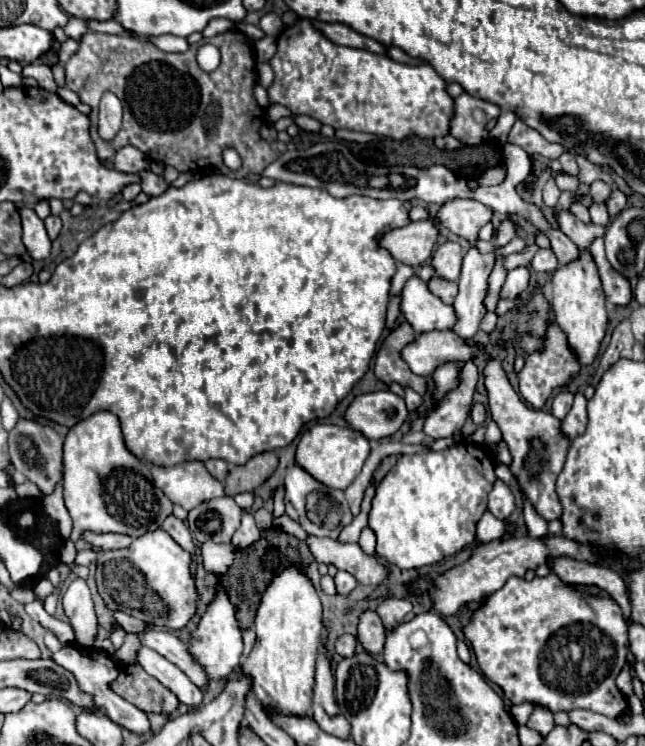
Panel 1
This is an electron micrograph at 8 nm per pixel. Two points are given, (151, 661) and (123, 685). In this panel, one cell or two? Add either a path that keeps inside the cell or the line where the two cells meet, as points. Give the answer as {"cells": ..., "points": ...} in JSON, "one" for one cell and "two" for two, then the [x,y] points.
{"cells":"two","points":[[137,663],[145,669],[145,672],[159,680],[163,686],[169,688],[177,696],[180,704]]}

